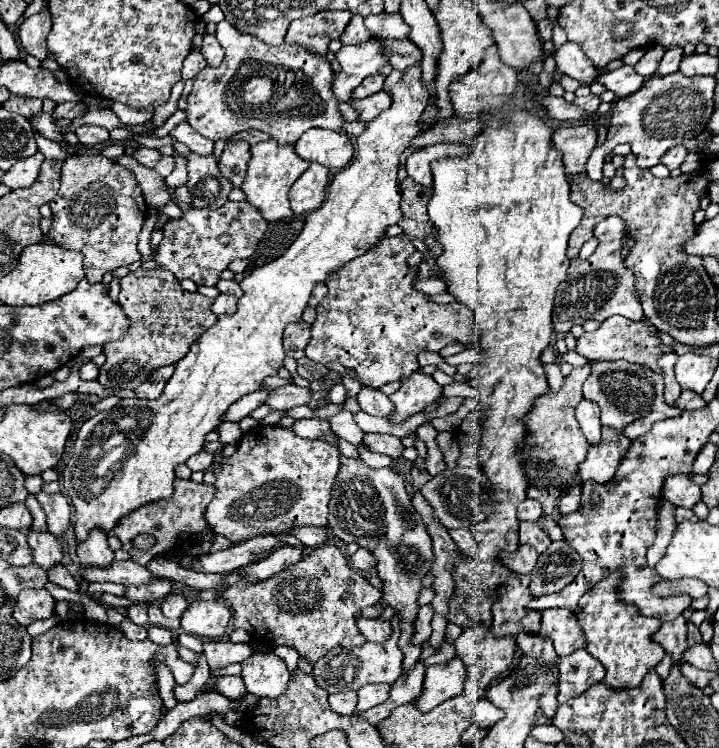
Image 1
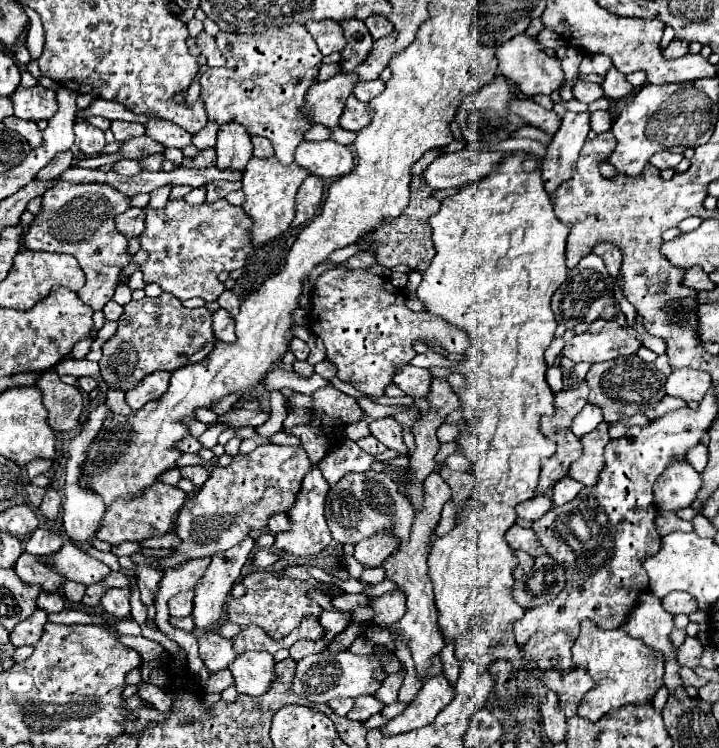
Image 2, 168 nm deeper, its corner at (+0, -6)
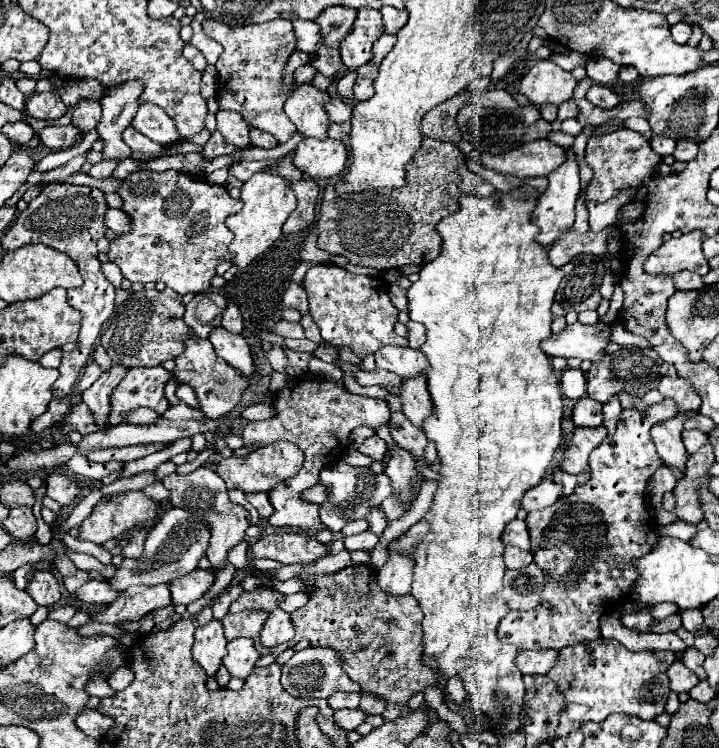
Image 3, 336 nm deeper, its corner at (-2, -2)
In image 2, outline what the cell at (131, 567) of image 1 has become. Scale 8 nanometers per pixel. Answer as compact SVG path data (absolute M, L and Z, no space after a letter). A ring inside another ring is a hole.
M66 542L56 554L52 556L40 556L40 562L54 566L60 576L66 580L82 582L82 584L94 584L110 574L110 568L104 566L100 560L84 554L80 548L76 548L72 542Z

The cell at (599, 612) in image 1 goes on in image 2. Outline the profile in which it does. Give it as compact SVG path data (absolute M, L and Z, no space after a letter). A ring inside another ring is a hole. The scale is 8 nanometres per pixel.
M582 622L580 636L572 646L572 662L574 668L586 670L598 686L584 694L578 706L578 716L598 722L610 710L626 704L650 704L654 694L664 684L664 661L662 652L648 648L644 642L638 642L638 638L630 638L626 632L622 632L622 628L604 632L594 626L594 622Z

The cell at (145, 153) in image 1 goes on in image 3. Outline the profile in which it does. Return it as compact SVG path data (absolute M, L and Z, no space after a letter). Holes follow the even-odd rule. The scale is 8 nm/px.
M102 160L100 164L94 164L94 166L90 168L90 174L92 174L94 178L108 178L108 176L112 176L112 172L116 170L118 164L120 164L120 162L108 162L108 160Z

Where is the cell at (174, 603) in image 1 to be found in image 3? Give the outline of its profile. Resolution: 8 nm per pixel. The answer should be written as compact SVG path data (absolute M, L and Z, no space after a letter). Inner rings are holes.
M208 568L208 570L194 570L192 574L184 576L184 578L178 578L176 582L170 584L170 592L172 592L172 602L178 606L178 604L184 604L188 606L190 602L198 600L214 582L214 572Z

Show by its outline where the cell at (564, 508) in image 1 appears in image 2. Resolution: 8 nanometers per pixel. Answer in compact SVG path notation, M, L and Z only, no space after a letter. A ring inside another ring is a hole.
M566 476L566 478L562 478L562 480L552 488L552 500L554 500L556 506L562 506L562 504L570 502L582 488L584 488L584 486L582 486L580 482L576 482L576 480L572 480L570 476Z

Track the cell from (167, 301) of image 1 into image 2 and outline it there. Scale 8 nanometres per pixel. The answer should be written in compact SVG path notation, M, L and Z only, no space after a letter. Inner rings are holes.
M162 294L160 298L144 298L140 302L132 300L124 306L124 314L118 320L116 334L102 346L102 358L98 362L100 374L104 382L130 390L152 372L174 372L182 368L188 356L202 350L208 340L214 342L210 310L188 310L180 304L178 298L170 294Z

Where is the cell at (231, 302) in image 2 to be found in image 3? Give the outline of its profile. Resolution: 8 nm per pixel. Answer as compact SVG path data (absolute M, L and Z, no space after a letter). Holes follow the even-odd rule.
M232 302L226 304L224 314L222 314L222 326L232 332L242 332L242 314L236 304L232 304Z

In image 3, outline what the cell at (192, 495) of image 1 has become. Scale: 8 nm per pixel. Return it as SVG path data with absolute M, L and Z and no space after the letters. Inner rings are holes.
M136 490L136 492L122 492L122 494L112 494L112 496L106 496L100 504L94 506L92 514L82 522L82 532L78 538L82 540L90 540L90 542L96 542L96 544L104 544L112 538L118 538L122 536L124 532L128 530L134 530L134 528L144 528L144 526L152 526L156 524L156 520L160 518L162 514L162 504L148 498L144 492Z

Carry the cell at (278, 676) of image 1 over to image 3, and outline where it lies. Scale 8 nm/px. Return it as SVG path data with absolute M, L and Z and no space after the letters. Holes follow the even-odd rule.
M236 638L232 642L228 642L226 646L228 654L224 656L222 664L228 668L230 676L234 678L242 678L246 680L248 674L252 674L260 654L254 648L254 642L250 638Z

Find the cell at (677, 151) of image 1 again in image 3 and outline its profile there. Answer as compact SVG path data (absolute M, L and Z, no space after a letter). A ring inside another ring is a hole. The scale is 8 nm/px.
M654 136L650 140L650 144L652 144L652 150L658 156L672 156L674 150L676 150L676 142L672 138L658 138L658 136Z

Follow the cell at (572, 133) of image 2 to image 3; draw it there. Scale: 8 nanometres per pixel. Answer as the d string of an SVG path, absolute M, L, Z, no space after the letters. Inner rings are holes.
M568 148L568 158L552 174L548 174L548 180L550 180L548 188L540 194L538 204L536 204L536 208L532 212L532 222L536 226L540 226L540 234L536 236L536 240L542 246L550 246L574 222L574 204L576 204L576 198L578 198L578 192L580 192L578 170L580 170L578 156L576 156L576 152L572 148Z

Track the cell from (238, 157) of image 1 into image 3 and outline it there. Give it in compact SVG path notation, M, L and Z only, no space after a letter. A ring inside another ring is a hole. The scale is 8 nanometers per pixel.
M220 110L216 114L216 120L218 120L218 132L224 136L224 140L228 144L232 144L234 148L242 150L250 144L250 138L248 138L248 124L244 122L244 118L236 112L224 112Z

